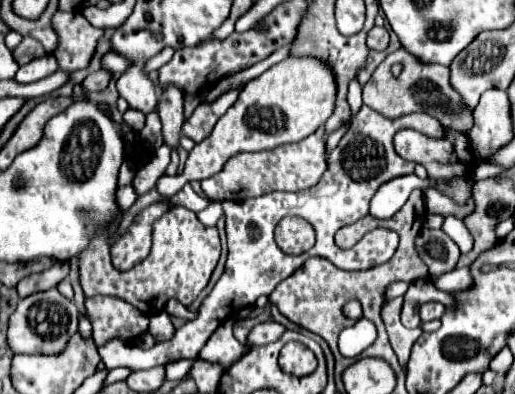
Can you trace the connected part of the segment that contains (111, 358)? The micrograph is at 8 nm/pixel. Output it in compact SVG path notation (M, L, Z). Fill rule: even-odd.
M363 105L359 113L353 117L349 131L343 135L339 145L329 153L327 171L323 173L317 185L305 191L297 191L297 193L269 193L269 195L261 195L261 197L247 199L241 203L225 201L223 211L225 211L229 259L225 265L225 273L221 275L213 291L207 295L203 305L199 307L199 317L179 327L173 339L157 343L151 349L125 345L121 339L111 339L107 345L99 347L99 355L105 367L107 369L127 367L131 371L139 371L139 369L167 365L171 361L197 359L201 347L207 343L209 335L219 327L219 323L223 323L229 317L235 317L235 313L241 307L253 305L257 297L271 295L271 291L283 279L293 275L309 257L329 259L335 267L343 271L367 271L371 267L387 263L393 257L397 243L399 243L399 237L389 237L387 229L373 229L371 233L367 233L367 237L363 237L351 249L339 249L333 241L333 235L341 227L351 225L353 221L367 215L369 201L381 183L413 173L417 163L403 159L401 155L395 153L395 147L393 147L393 137L401 129L415 129L435 139L445 135L445 129L441 123L427 113L409 113L397 119L387 119L375 109L369 109L367 105ZM287 215L307 219L317 233L317 241L313 249L309 249L303 255L285 255L281 249L277 249L277 243L273 239L273 229L277 221Z

